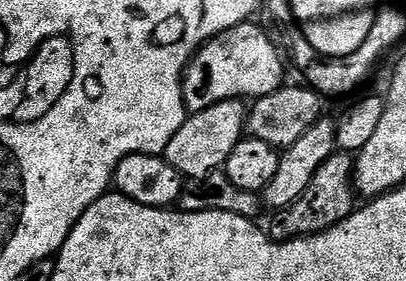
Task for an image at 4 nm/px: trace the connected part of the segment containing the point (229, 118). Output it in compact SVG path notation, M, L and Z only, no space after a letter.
M222 100L220 104L190 113L181 130L173 134L165 159L187 180L204 180L210 172L218 172L226 165L229 154L233 154L239 141L244 139L247 114L243 100Z

